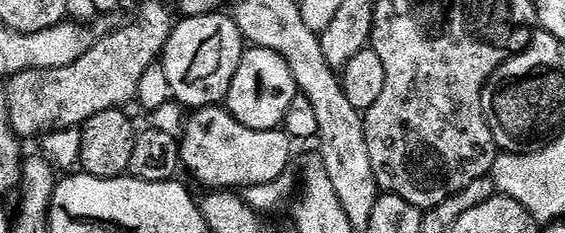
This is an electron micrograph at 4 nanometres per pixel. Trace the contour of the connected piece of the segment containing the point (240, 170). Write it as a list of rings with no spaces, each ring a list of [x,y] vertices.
[[[225,107],[199,108],[189,113],[180,137],[182,168],[190,171],[206,190],[245,190],[259,188],[261,184],[278,184],[290,164],[290,144],[291,137],[285,131],[261,132],[245,128]]]

